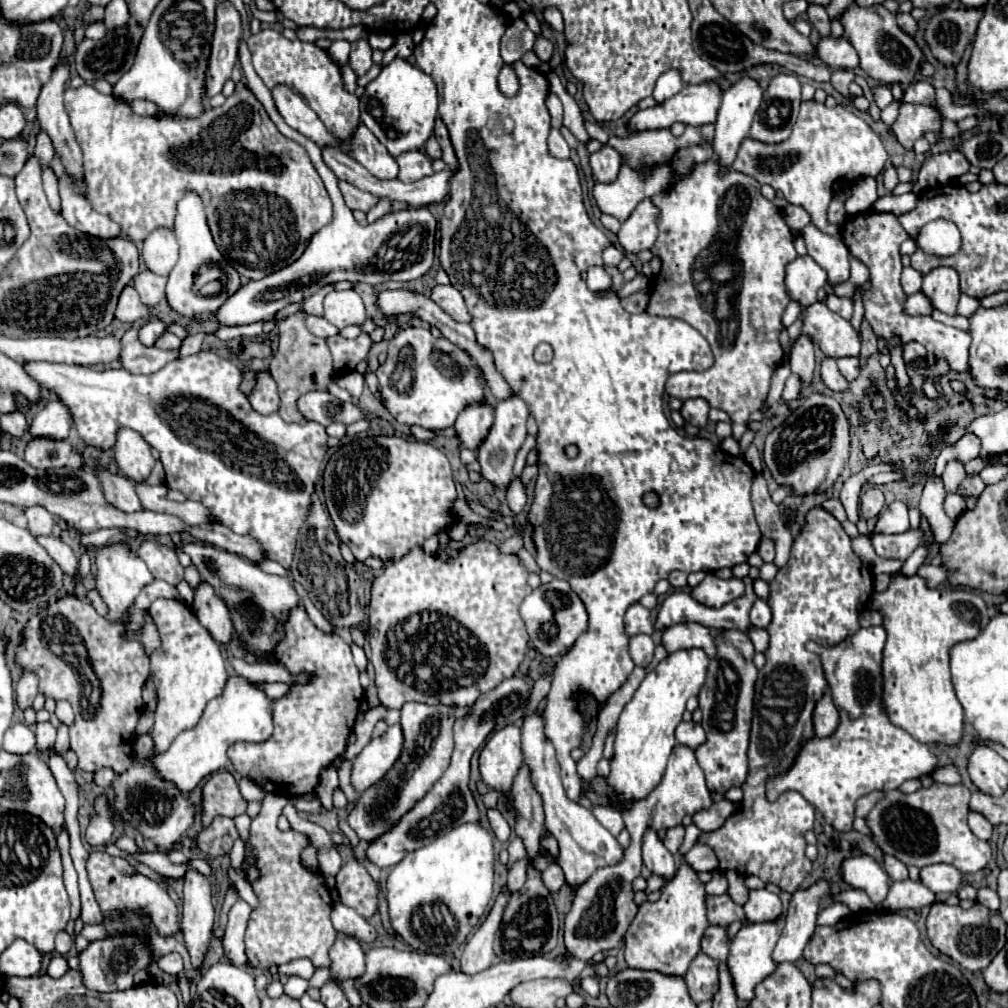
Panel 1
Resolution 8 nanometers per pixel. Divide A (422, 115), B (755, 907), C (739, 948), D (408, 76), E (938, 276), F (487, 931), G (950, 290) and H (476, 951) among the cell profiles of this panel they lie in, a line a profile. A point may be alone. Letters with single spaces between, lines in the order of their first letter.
A D
B
C
E G
F H

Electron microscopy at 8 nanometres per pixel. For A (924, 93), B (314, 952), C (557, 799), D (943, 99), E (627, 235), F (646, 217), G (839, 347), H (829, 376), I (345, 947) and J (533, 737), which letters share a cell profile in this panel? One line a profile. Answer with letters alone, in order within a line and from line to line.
A
B
C J
D
E F
G
H
I

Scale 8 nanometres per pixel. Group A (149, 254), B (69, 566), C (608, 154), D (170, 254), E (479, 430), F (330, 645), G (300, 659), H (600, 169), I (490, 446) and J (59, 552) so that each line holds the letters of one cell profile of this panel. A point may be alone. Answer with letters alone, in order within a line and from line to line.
A D
B J
C H
E
F G
I

